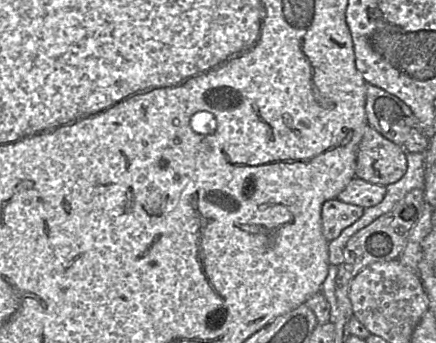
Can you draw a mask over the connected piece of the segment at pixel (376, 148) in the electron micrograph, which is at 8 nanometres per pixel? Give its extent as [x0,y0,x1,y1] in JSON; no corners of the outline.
[356,125,407,186]

